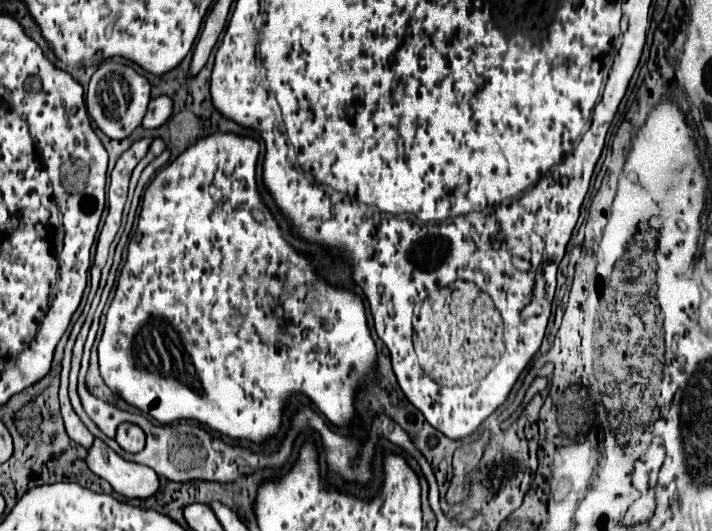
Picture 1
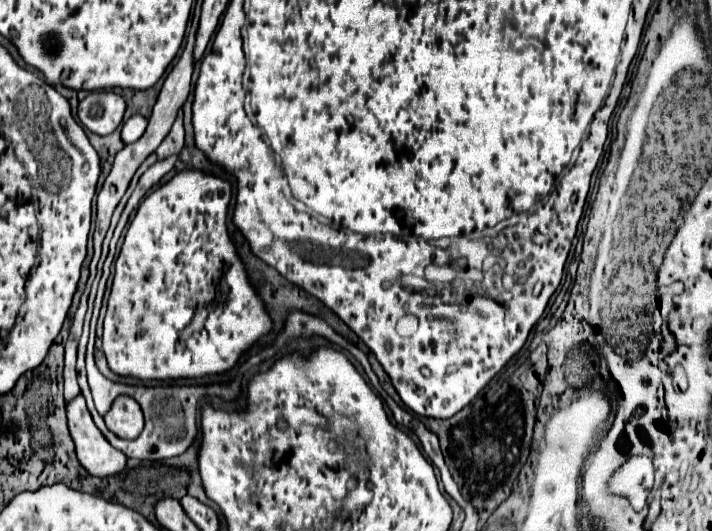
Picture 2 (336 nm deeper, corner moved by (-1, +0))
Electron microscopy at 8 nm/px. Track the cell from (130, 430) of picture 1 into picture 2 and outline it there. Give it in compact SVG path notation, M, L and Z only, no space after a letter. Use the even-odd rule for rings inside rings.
M118 396L104 416L104 422L108 430L112 430L118 438L128 438L134 440L142 428L144 428L144 418L138 402L130 396Z

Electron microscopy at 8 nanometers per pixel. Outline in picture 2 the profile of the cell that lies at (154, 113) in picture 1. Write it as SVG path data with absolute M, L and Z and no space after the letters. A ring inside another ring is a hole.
M134 114L132 118L128 118L126 124L124 124L124 128L122 128L122 140L124 140L124 144L136 142L144 134L146 126L148 126L148 118L144 118L140 114Z

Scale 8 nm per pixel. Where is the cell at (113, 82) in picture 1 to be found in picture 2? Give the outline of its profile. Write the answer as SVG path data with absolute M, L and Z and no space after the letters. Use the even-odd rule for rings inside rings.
M114 90L90 92L78 106L80 122L98 136L112 134L124 118L126 100Z

